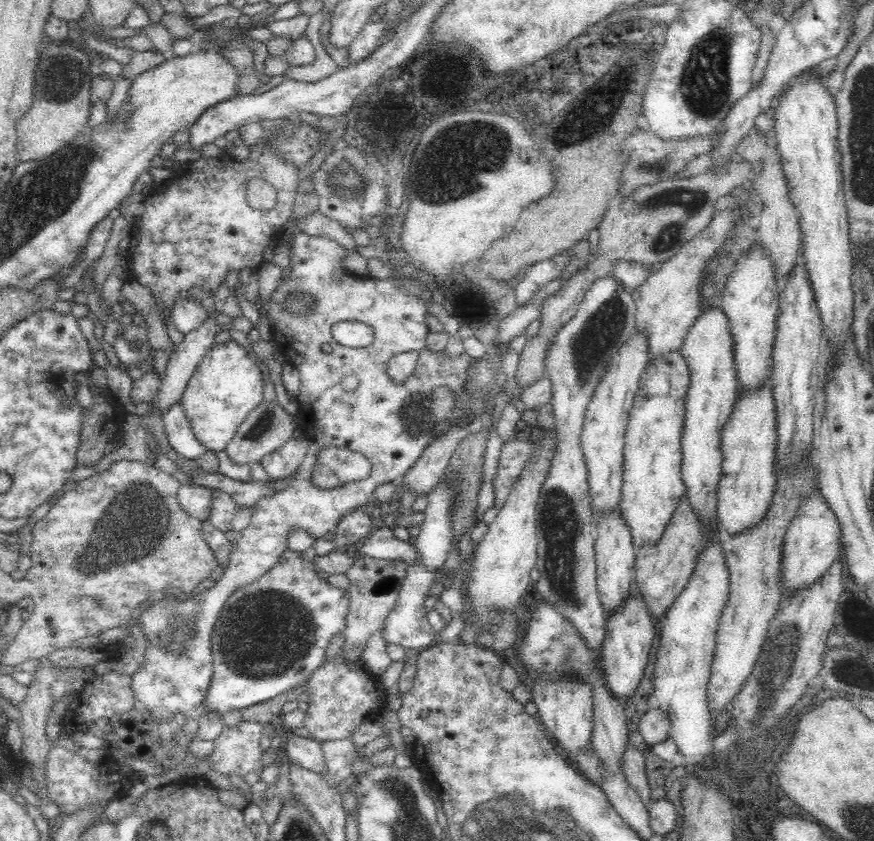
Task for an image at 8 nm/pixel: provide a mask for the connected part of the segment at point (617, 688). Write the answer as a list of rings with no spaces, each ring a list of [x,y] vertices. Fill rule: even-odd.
[[[637,593],[630,595],[624,604],[607,620],[607,632],[600,650],[600,669],[604,675],[606,685],[610,687],[610,693],[620,701],[634,697],[648,664],[650,648],[655,638],[655,626],[650,619],[650,613],[646,609],[646,603],[642,601],[642,595]]]

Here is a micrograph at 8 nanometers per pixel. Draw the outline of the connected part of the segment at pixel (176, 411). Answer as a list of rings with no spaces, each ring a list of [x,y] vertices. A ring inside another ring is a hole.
[[[176,400],[162,413],[169,446],[184,458],[198,458],[204,454],[213,455],[197,438],[187,419],[181,400]]]

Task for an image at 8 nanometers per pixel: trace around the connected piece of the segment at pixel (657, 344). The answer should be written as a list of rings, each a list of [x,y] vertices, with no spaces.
[[[730,209],[714,213],[709,225],[701,233],[688,240],[660,269],[652,273],[642,286],[631,291],[637,306],[635,332],[644,333],[648,339],[649,361],[655,361],[664,353],[680,352],[686,333],[702,313],[698,299],[702,266],[706,266],[706,262],[710,262],[710,258],[720,250],[722,242],[730,236],[732,226],[734,213]]]

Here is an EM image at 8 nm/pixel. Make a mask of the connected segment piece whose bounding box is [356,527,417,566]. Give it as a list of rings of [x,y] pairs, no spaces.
[[[382,527],[356,547],[357,556],[378,560],[401,561],[407,566],[417,560],[416,547],[397,540],[390,527]]]

